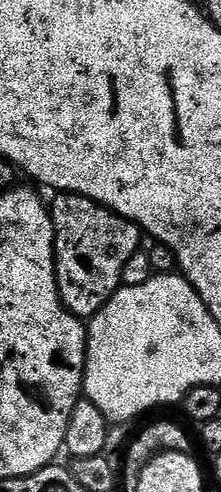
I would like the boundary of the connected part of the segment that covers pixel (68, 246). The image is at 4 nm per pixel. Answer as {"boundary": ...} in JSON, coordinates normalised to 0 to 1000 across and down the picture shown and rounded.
{"boundary":[[[321,388],[262,392],[222,407],[226,439],[244,451],[244,537],[262,557],[262,593],[285,620],[376,652],[425,646],[430,636],[507,606],[552,581],[552,557],[579,522],[597,522],[647,500],[652,472],[624,455],[557,437],[529,437],[462,415]]]}

